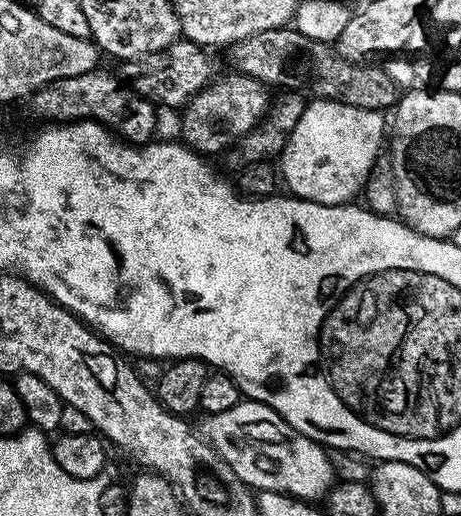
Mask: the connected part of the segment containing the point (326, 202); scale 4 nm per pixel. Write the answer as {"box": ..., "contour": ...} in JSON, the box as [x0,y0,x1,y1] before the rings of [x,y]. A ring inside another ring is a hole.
{"box":[278,100,396,214],"contour":[[[311,100],[278,159],[281,178],[289,187],[287,190],[295,197],[324,206],[342,205],[351,202],[366,181],[365,204],[370,212],[393,214],[396,209],[394,164],[386,155],[375,163],[384,131],[388,129],[384,117],[383,112],[350,106],[340,101]]]}

